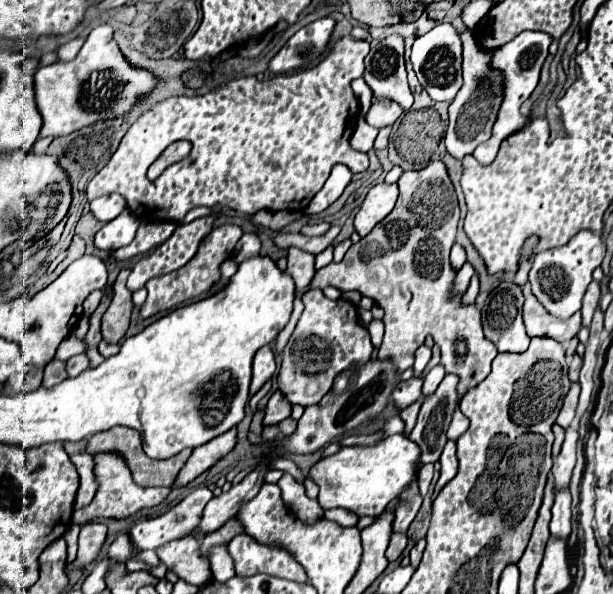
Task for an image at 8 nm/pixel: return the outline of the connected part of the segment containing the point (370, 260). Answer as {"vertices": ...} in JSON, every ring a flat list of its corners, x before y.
{"vertices":[[431,161,419,171,403,173,397,185,399,199,395,209,379,221,367,237,351,245,341,263,319,269,311,287,331,285,341,291,359,291,363,297,371,297,385,311,385,337,379,359,393,359,397,373,413,365,417,347,423,345,429,333,435,333,437,345,441,345,441,365,445,373,459,377,457,393,461,401,465,391,489,375,497,349,483,335,479,309,475,305,461,307,459,297,453,301,447,299,455,279,449,251,455,243,459,221,457,195,441,161]]}

